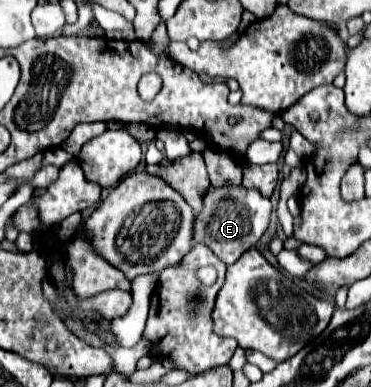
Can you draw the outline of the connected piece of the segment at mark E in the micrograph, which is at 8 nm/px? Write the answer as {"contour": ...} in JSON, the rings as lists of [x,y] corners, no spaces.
{"contour":[[[223,187],[223,189],[209,189],[205,195],[205,205],[201,215],[195,219],[195,243],[205,243],[225,261],[231,265],[245,253],[251,245],[255,245],[261,235],[265,233],[271,217],[271,201],[263,197],[257,189],[245,187]]]}

